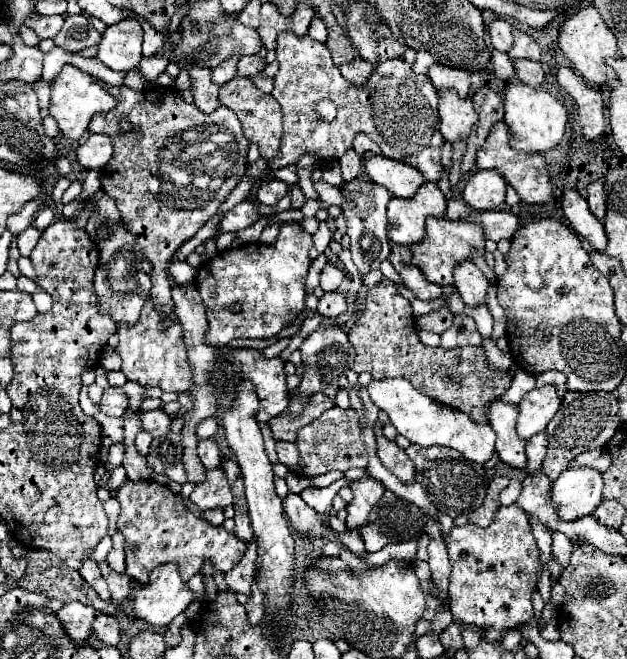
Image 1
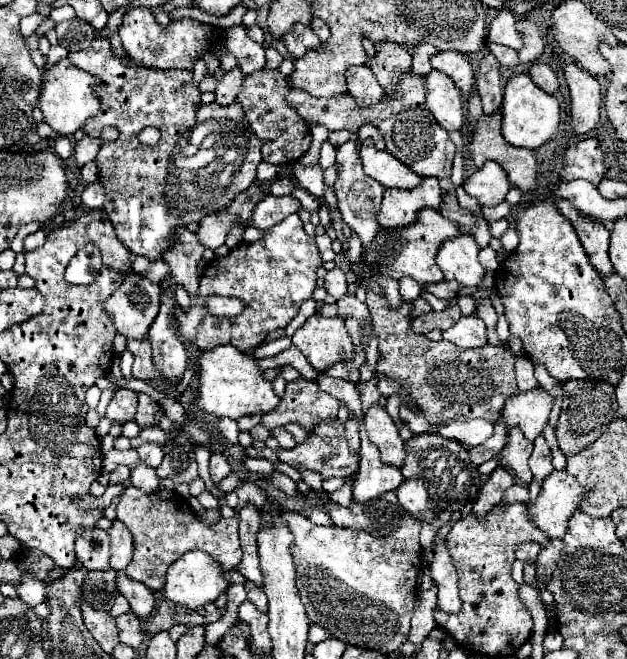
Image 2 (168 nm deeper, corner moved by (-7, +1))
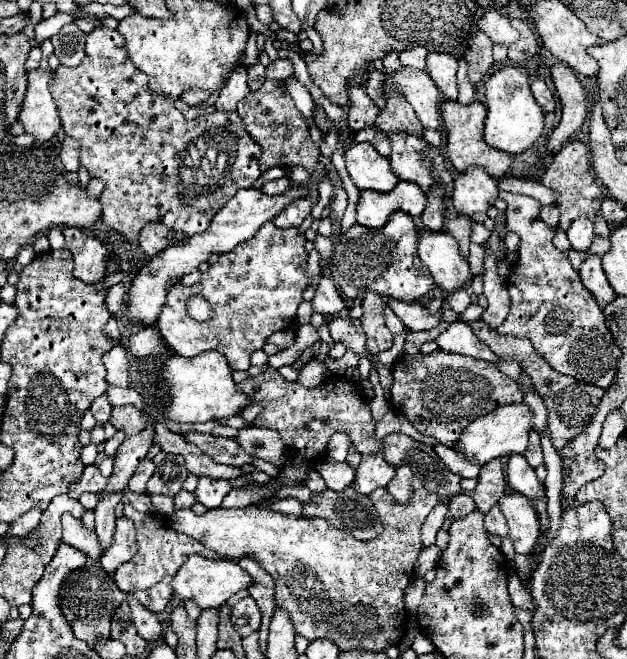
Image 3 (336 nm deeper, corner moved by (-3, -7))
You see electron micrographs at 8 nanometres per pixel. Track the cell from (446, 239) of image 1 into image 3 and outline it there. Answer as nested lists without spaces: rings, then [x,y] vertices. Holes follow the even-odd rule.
[[[394,212],[384,228],[364,228],[354,224],[346,234],[340,234],[340,242],[334,246],[334,258],[330,262],[332,278],[338,290],[348,298],[360,298],[364,292],[376,292],[380,296],[400,298],[404,302],[426,296],[434,284],[430,271],[422,264],[417,253],[420,222],[404,212]]]

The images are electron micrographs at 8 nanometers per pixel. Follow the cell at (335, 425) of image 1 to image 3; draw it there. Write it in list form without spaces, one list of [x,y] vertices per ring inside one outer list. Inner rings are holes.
[[[184,430],[182,432],[188,442],[196,444],[206,456],[210,456],[218,464],[228,464],[228,466],[246,466],[254,464],[254,456],[246,454],[234,438],[218,438],[212,434],[202,434],[196,430]]]

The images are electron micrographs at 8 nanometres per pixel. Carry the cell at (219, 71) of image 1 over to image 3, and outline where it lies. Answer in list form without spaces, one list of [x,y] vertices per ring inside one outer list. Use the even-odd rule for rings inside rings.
[[[260,62],[248,68],[248,86],[250,86],[250,90],[258,90],[264,80],[266,80],[266,74],[264,74],[264,66]]]

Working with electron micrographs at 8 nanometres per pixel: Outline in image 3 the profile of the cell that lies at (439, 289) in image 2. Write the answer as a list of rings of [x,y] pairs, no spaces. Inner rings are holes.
[[[460,288],[460,290],[456,290],[456,292],[452,292],[452,294],[448,294],[448,304],[450,304],[450,308],[454,308],[454,312],[456,314],[462,314],[464,312],[464,308],[470,304],[470,296],[468,296],[468,292],[464,290],[464,288]]]

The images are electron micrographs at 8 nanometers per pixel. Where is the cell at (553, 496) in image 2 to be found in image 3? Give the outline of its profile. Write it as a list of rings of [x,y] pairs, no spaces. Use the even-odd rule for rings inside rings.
[[[506,494],[500,498],[502,514],[510,528],[510,540],[518,554],[532,554],[540,536],[540,516],[532,500],[520,494]]]

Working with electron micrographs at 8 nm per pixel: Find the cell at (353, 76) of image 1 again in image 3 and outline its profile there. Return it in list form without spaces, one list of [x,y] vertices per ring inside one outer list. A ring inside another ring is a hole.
[[[350,86],[348,88],[348,100],[350,100],[350,108],[348,108],[348,126],[352,130],[362,130],[374,124],[380,108],[374,104],[374,100],[368,96],[364,86]]]

